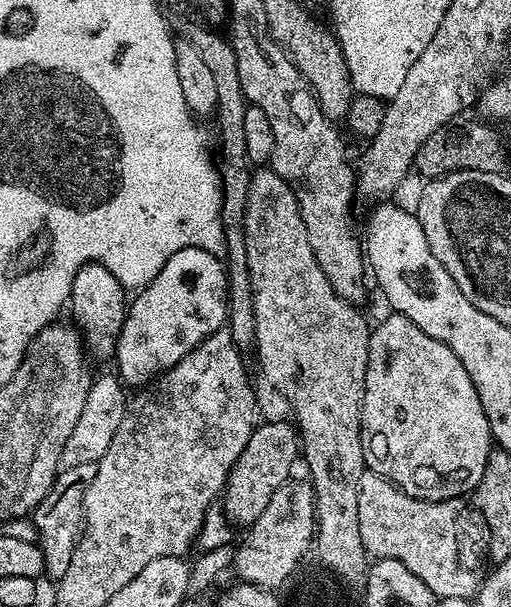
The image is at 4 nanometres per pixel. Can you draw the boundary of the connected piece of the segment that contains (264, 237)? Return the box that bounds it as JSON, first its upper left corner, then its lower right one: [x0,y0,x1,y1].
[244,169,370,589]

